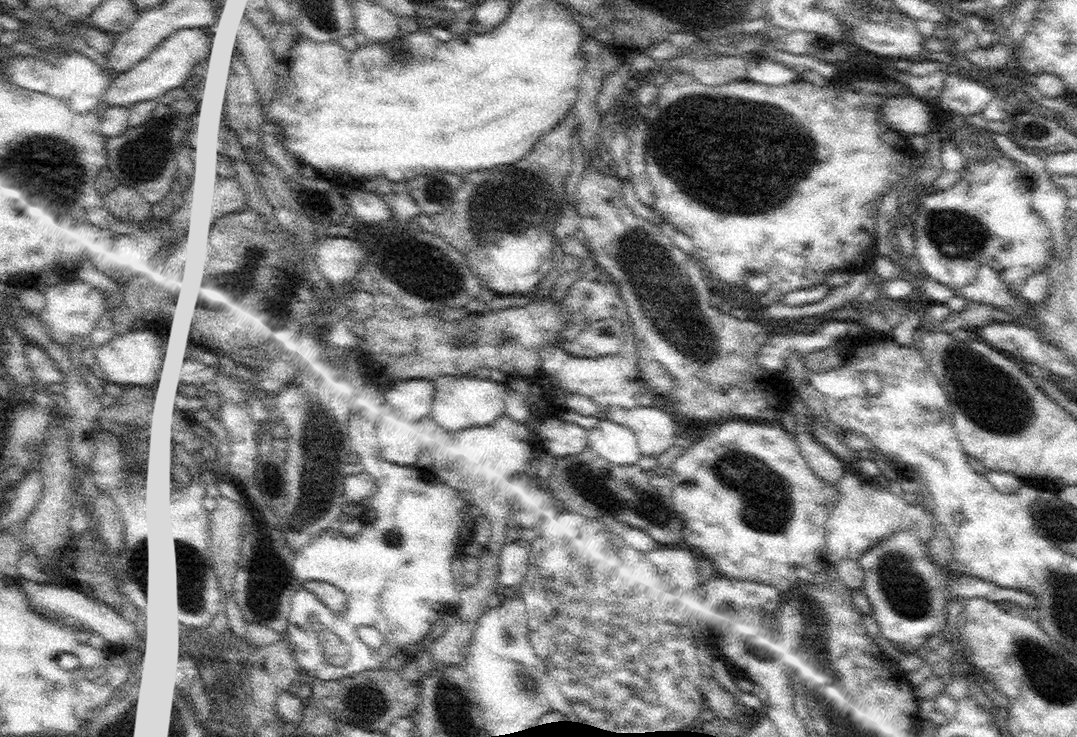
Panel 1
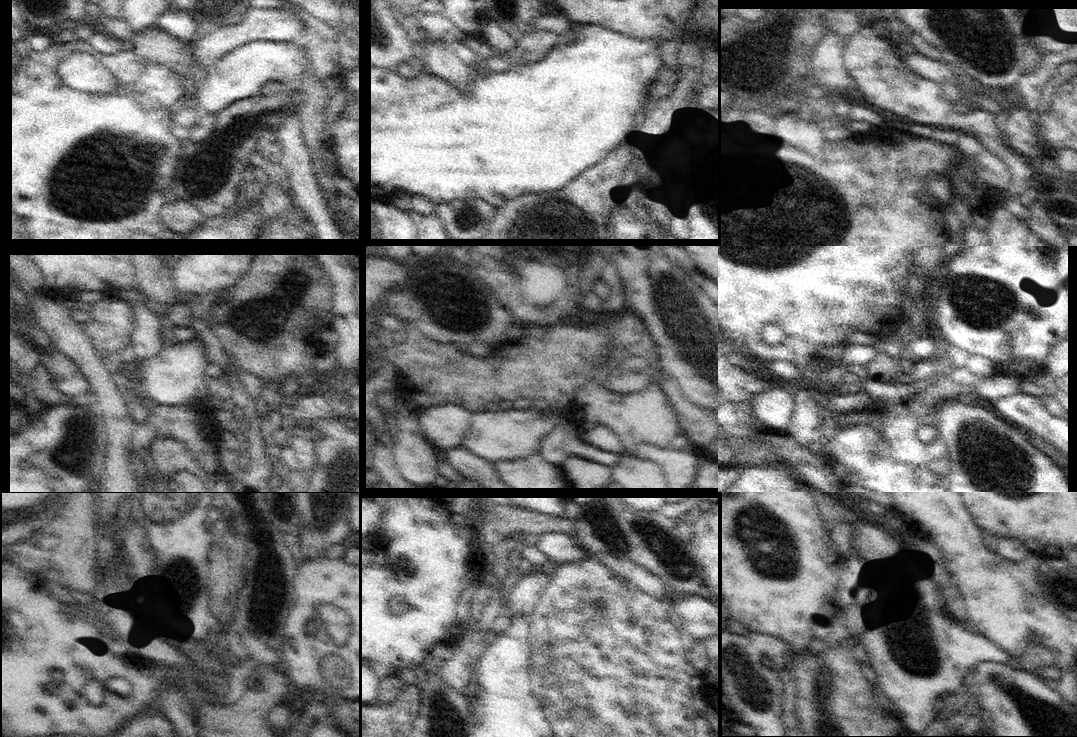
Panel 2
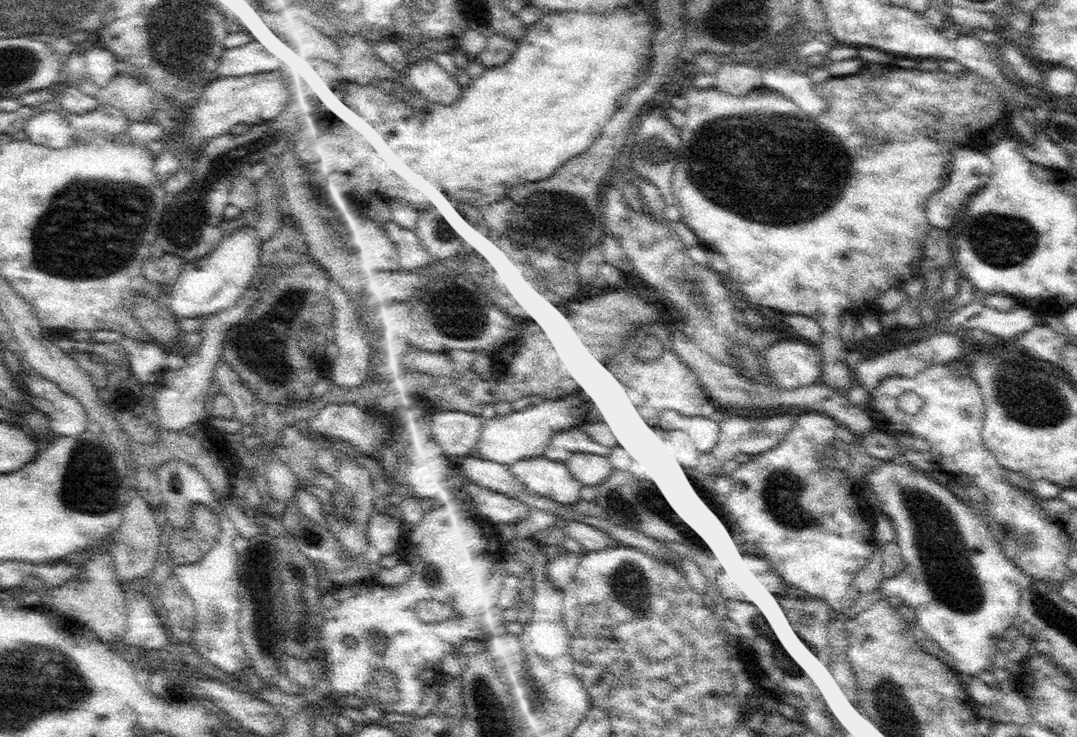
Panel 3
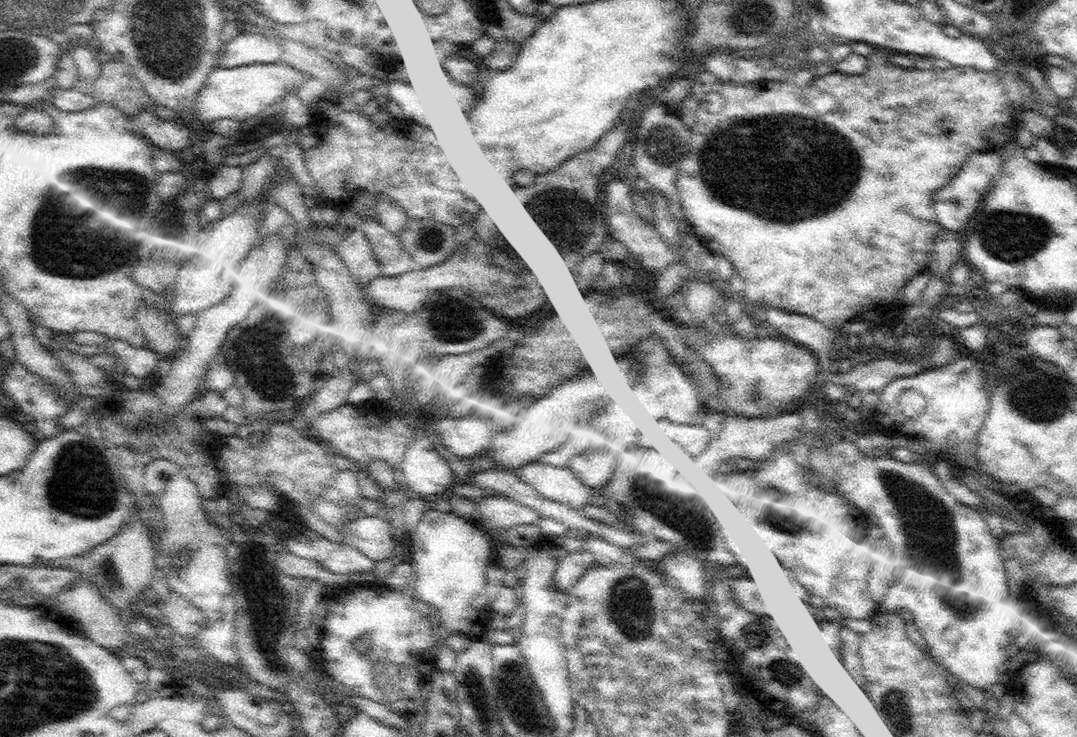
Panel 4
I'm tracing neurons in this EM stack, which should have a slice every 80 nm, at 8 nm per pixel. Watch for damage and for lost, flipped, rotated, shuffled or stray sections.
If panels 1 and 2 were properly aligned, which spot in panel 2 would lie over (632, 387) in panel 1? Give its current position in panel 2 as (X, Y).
(663, 429)

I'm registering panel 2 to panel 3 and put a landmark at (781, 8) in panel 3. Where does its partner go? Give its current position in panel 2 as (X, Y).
(799, 60)

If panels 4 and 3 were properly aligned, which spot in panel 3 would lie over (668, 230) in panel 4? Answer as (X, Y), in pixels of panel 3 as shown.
(663, 231)

